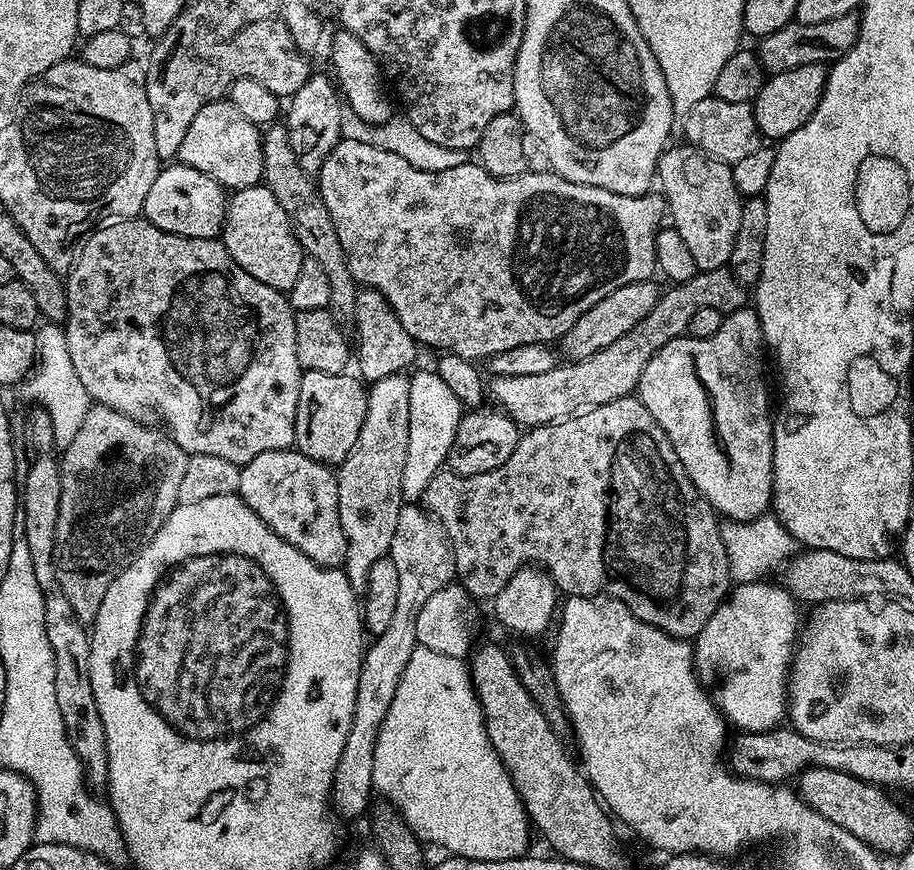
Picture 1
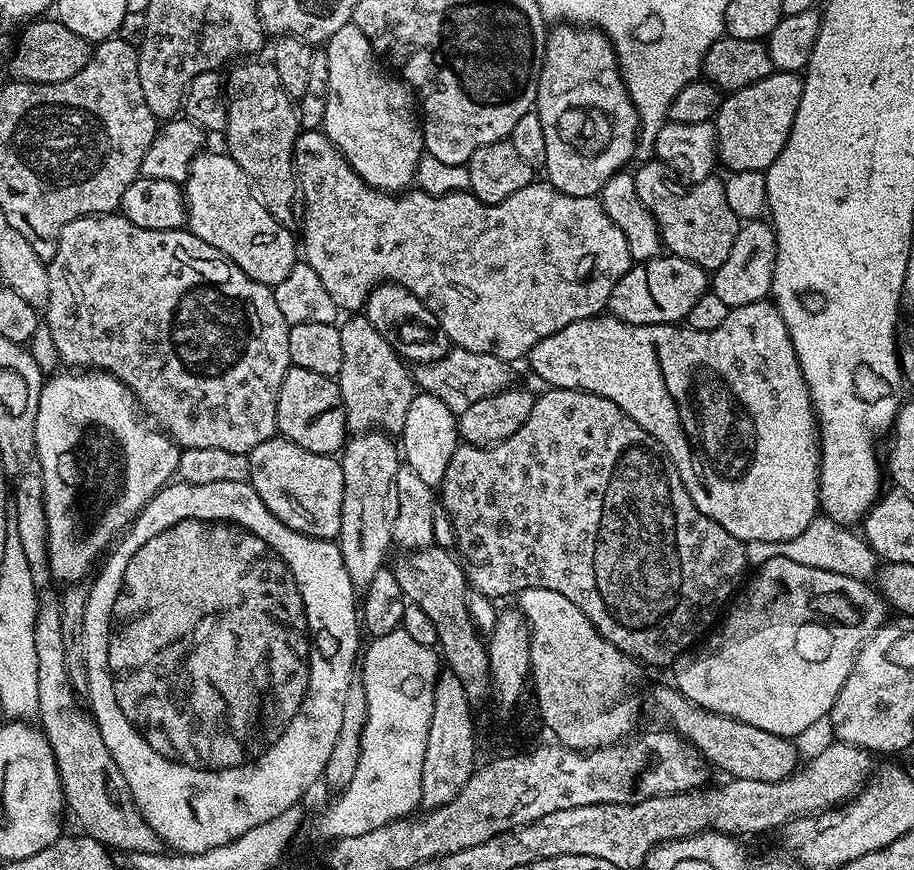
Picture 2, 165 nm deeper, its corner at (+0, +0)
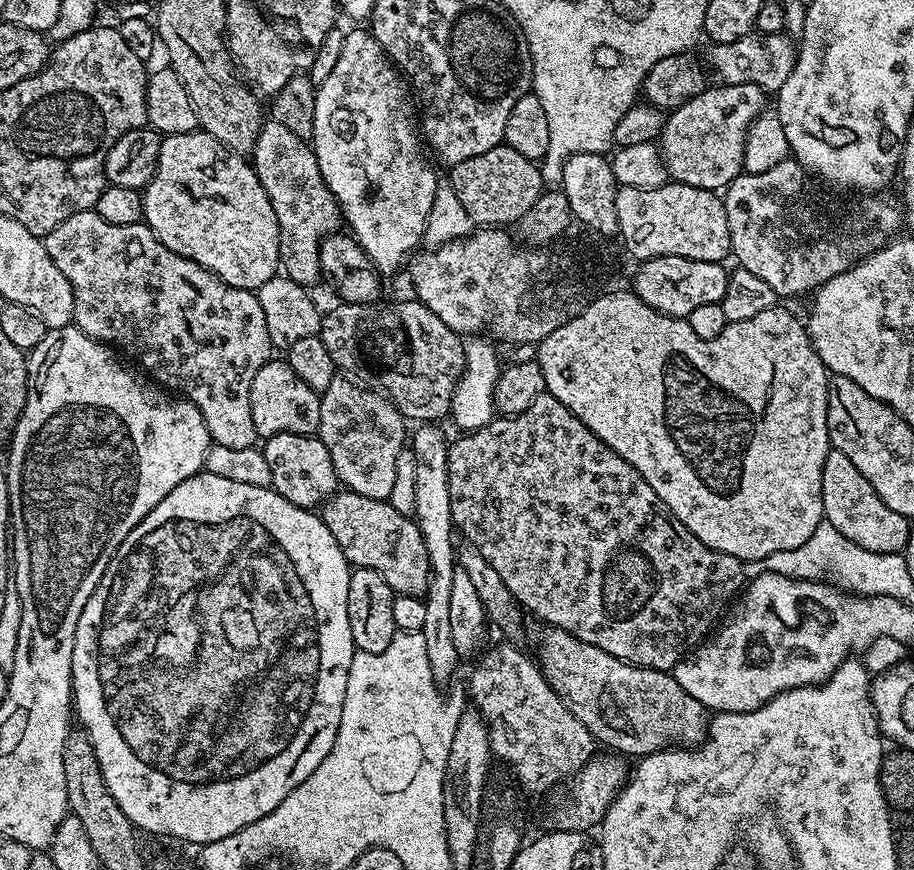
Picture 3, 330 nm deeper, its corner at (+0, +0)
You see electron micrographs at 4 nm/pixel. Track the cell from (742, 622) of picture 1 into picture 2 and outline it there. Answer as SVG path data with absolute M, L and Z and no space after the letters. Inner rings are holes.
M775 556L765 564L759 565L755 572L756 577L752 581L751 579L747 581L748 589L746 584L743 591L727 605L722 619L703 641L704 649L700 653L696 653L696 650L682 653L675 664L671 665L670 673L672 672L673 678L676 679L674 681L676 691L683 694L691 704L697 704L699 708L705 708L708 712L717 712L726 718L734 718L738 722L746 722L750 726L758 726L758 730L766 730L775 736L797 738L796 736L802 735L807 728L814 727L823 716L825 719L831 713L846 678L850 678L852 668L856 664L856 655L864 649L864 643L889 619L890 605L873 585L871 588L871 583L855 580L846 574L838 574L830 570L818 570L814 566L802 566L802 562L790 562L790 558Z

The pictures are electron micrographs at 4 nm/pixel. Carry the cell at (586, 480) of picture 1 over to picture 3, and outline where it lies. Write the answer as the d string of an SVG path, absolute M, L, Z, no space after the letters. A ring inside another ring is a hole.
M545 394L534 398L525 412L515 418L494 418L484 428L460 434L456 441L453 439L448 445L448 470L450 514L455 531L459 535L461 532L465 536L463 539L473 544L482 558L486 558L486 562L498 570L498 578L502 578L521 609L528 611L529 608L538 619L545 620L545 625L566 630L582 642L590 642L590 646L598 646L598 650L606 650L606 654L614 654L614 658L627 664L671 673L676 663L713 631L722 613L745 587L745 561L716 552L698 542L698 538L694 538L694 534L676 520L676 515L668 509L666 502L654 494L650 482L646 482L646 478L642 478L642 474L638 474L630 462L603 444L569 408L562 406L562 402L553 396Z

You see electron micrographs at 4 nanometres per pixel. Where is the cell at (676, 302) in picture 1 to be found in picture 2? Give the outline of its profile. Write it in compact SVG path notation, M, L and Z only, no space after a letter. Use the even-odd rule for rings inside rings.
M449 347L446 355L438 362L419 365L414 372L414 383L421 393L428 393L441 399L455 414L465 412L482 398L490 394L509 391L512 384L513 365L494 354L478 354L465 348Z

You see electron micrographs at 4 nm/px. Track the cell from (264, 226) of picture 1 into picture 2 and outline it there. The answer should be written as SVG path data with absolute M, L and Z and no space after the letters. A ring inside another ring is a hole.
M205 150L192 159L188 178L182 185L184 200L188 205L187 231L202 238L202 242L214 246L214 250L226 254L226 258L230 258L252 280L275 286L290 274L291 268L298 261L297 237L296 240L292 237L291 227L279 224L273 218L264 201L254 191L254 186L242 166L238 166L238 162L234 162L231 156L220 152Z

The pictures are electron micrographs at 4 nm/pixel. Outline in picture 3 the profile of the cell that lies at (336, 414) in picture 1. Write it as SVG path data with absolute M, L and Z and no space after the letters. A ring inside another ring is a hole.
M273 358L264 363L262 370L258 370L250 382L250 414L254 418L257 437L267 438L279 432L311 436L320 431L320 393L306 386L306 382L302 382L302 378L290 370L287 359Z

